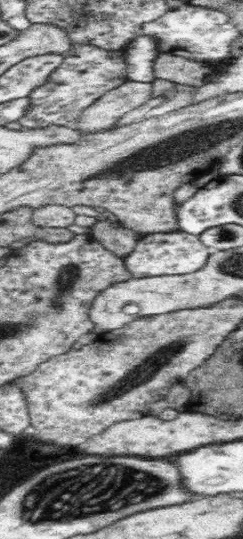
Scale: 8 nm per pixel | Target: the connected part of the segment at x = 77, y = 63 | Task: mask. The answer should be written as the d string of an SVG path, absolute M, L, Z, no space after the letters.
M72 43L65 53L64 61L49 73L43 84L31 90L28 95L30 98L28 110L17 122L27 129L52 124L64 127L73 125L81 114L109 92L109 89L128 81L127 67L125 52L122 50L106 50L96 44Z

